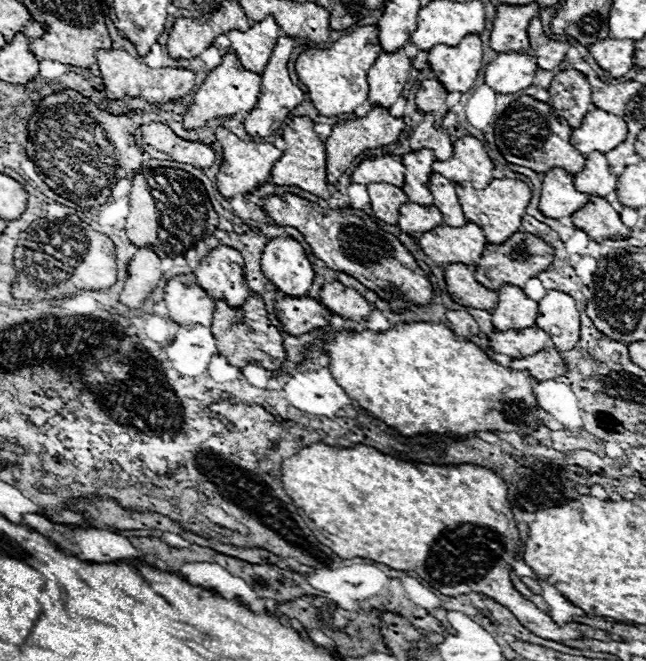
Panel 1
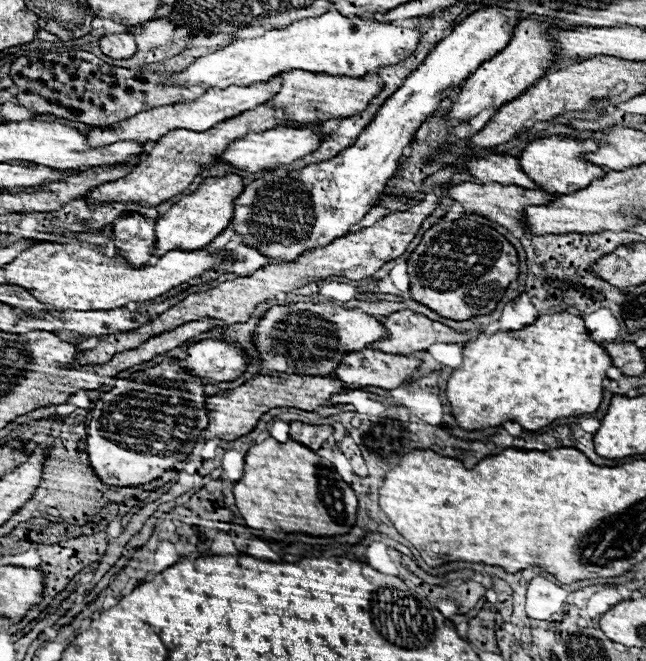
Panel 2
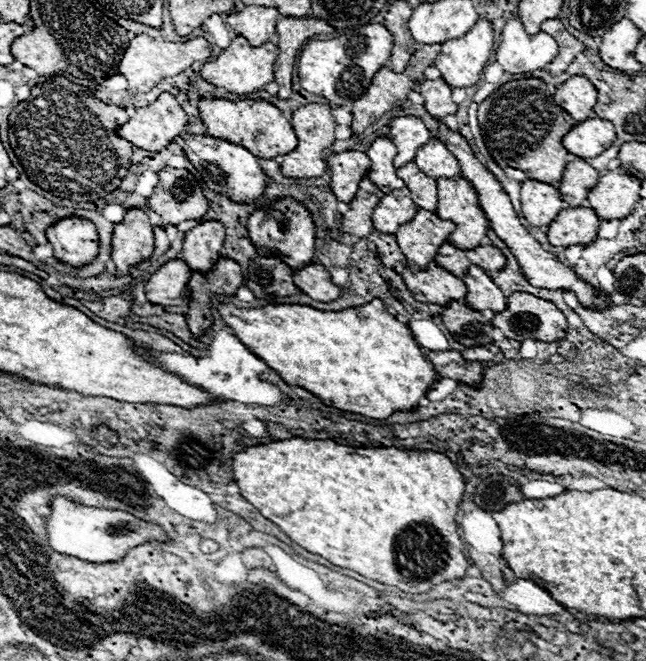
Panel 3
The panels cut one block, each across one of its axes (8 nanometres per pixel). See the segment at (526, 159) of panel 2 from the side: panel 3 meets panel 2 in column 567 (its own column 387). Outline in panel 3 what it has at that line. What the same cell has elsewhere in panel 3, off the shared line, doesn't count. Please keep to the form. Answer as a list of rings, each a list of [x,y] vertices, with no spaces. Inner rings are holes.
[[[380,136],[372,142],[370,150],[366,152],[372,160],[368,178],[386,194],[398,188],[404,188],[404,182],[396,176],[396,168],[392,166],[392,160],[396,156],[396,146],[390,142],[390,138]]]

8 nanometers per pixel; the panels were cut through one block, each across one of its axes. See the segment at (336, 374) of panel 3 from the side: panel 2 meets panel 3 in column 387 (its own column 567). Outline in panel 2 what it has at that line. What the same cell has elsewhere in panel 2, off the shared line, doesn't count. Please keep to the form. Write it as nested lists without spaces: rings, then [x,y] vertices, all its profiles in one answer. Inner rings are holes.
[[[554,312],[538,316],[522,330],[496,332],[492,336],[478,334],[464,346],[462,370],[456,368],[446,384],[446,398],[450,402],[456,422],[464,430],[482,430],[500,426],[508,420],[518,422],[526,430],[538,430],[554,422],[556,418],[570,418],[582,414],[594,414],[602,400],[602,380],[606,378],[612,358],[608,352],[590,338],[582,316],[570,312]]]

